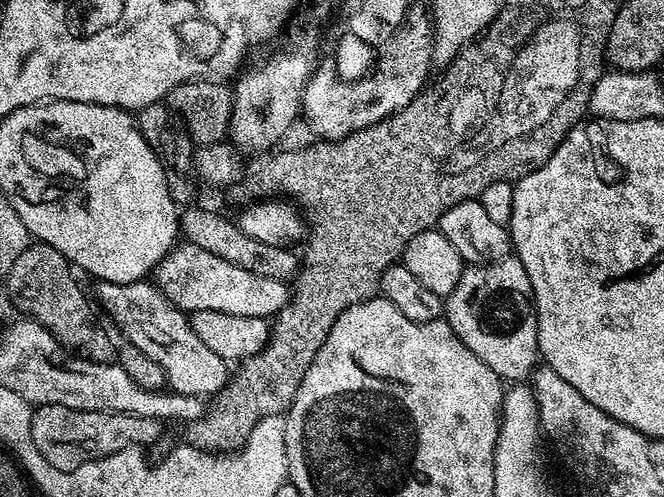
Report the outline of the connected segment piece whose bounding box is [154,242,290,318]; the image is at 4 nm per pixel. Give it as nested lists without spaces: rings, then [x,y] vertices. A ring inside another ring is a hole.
[[[187,242],[177,243],[166,254],[164,261],[156,268],[154,280],[160,286],[197,284],[212,292],[211,308],[222,314],[238,314],[242,318],[275,317],[290,299],[290,288],[285,281],[262,278],[262,274],[250,274],[250,270],[242,270],[242,266],[234,266],[234,262],[226,262],[226,258],[218,258],[218,254],[210,254],[210,250],[202,250],[202,246]]]

